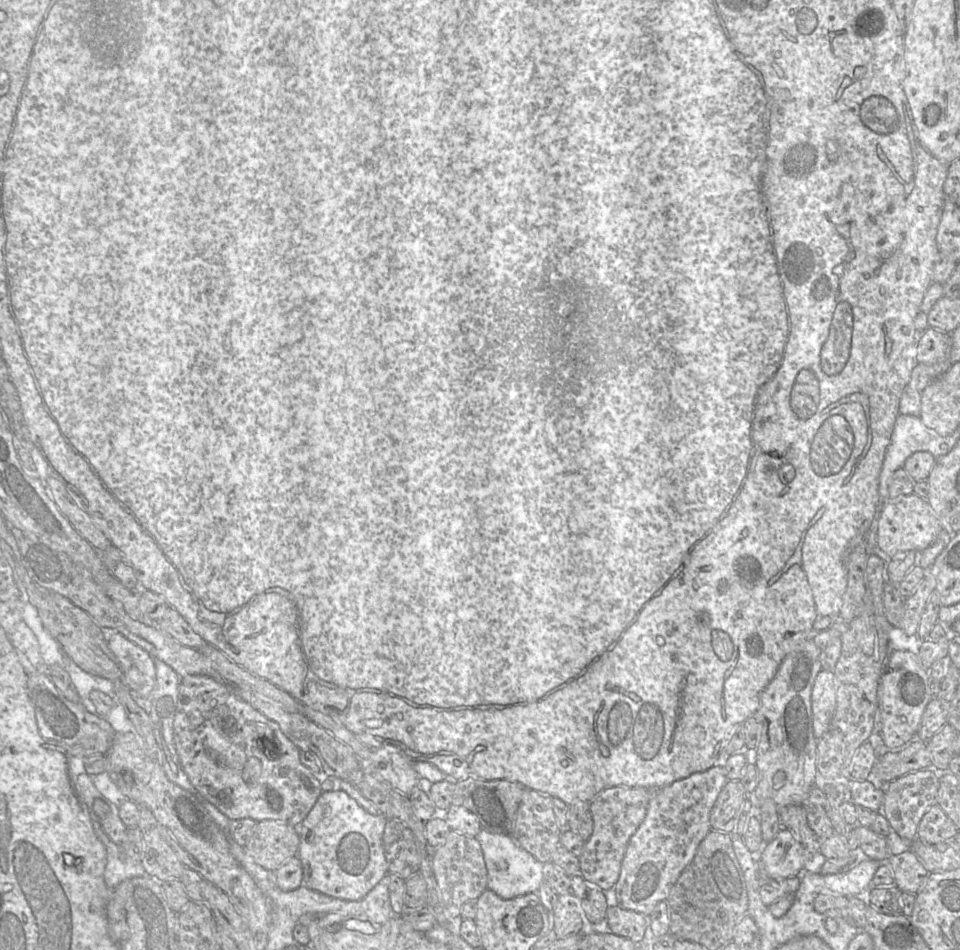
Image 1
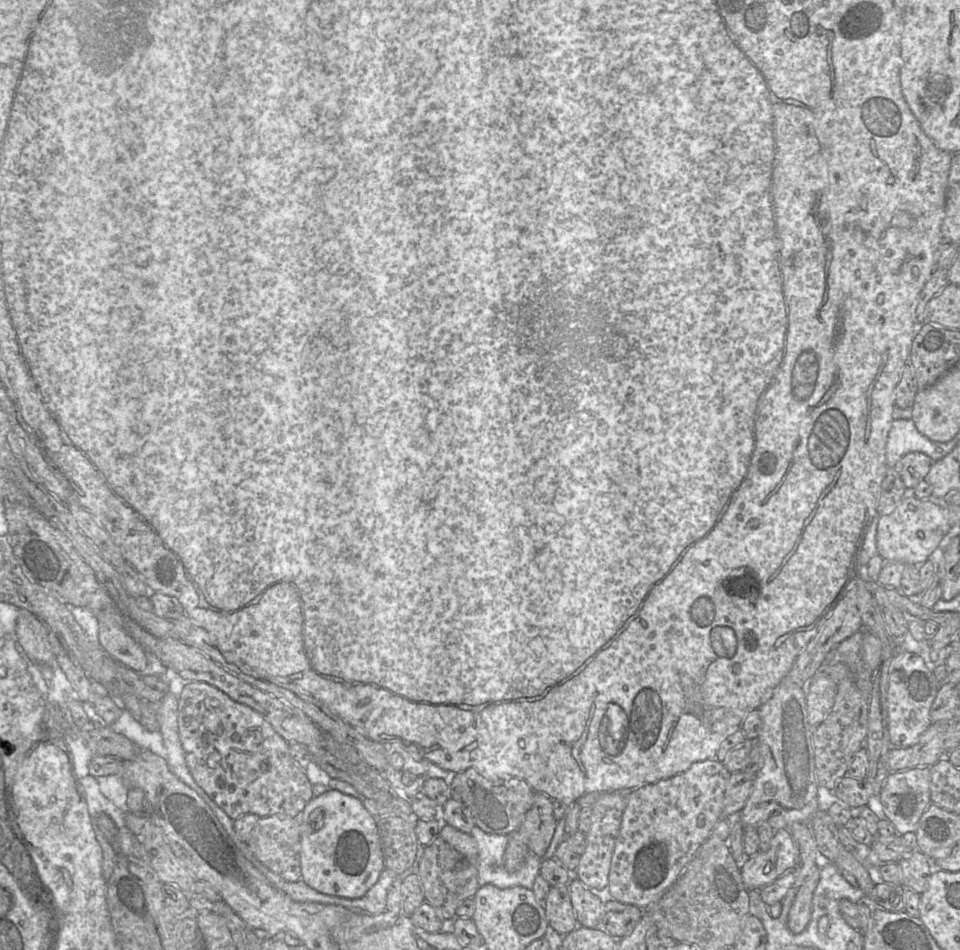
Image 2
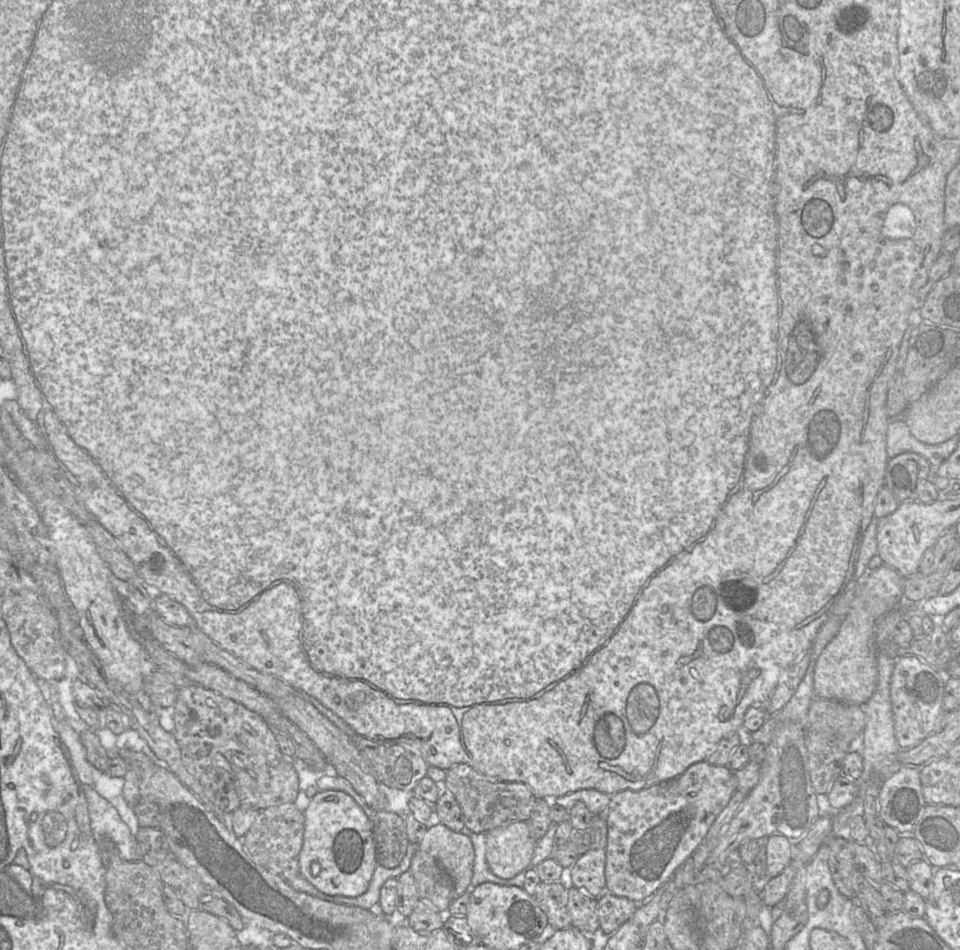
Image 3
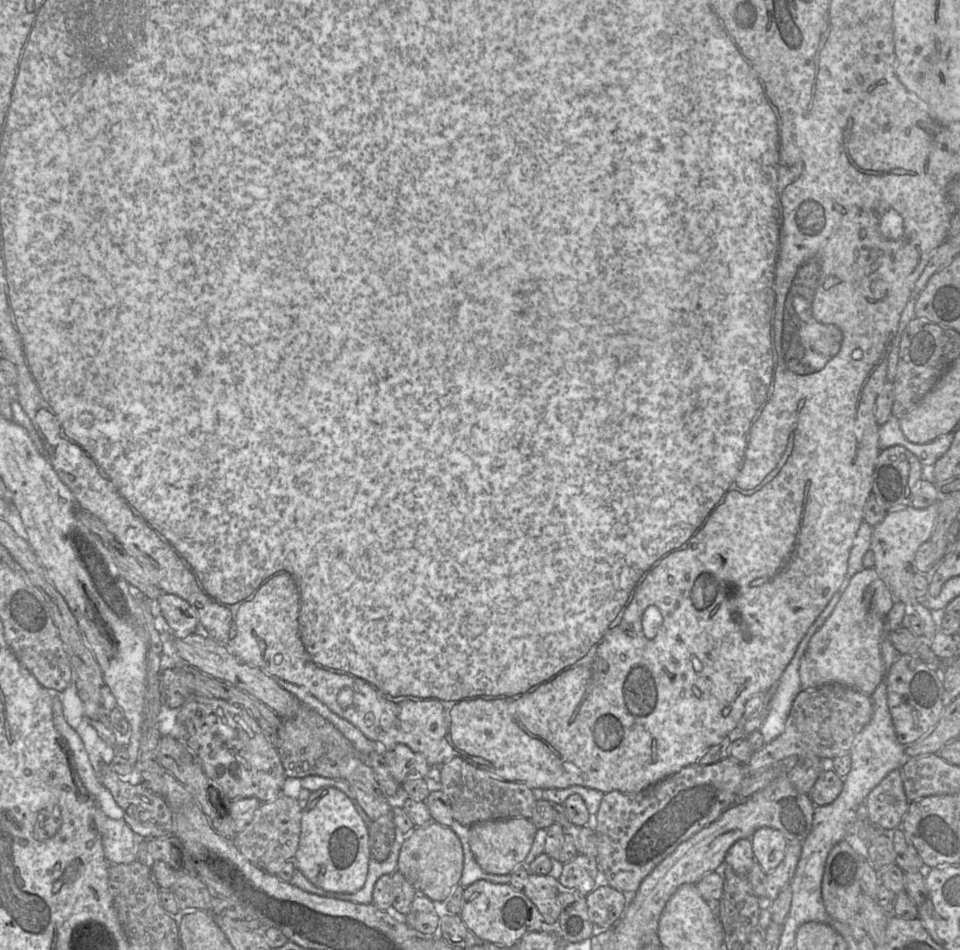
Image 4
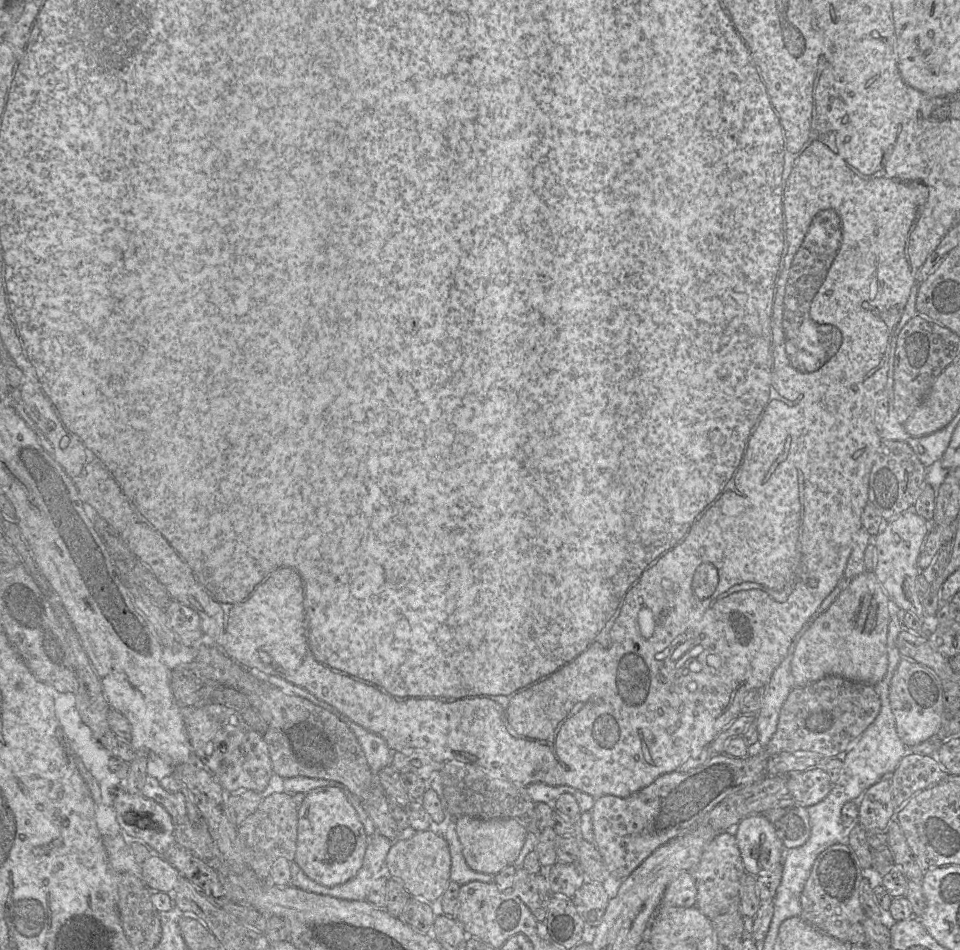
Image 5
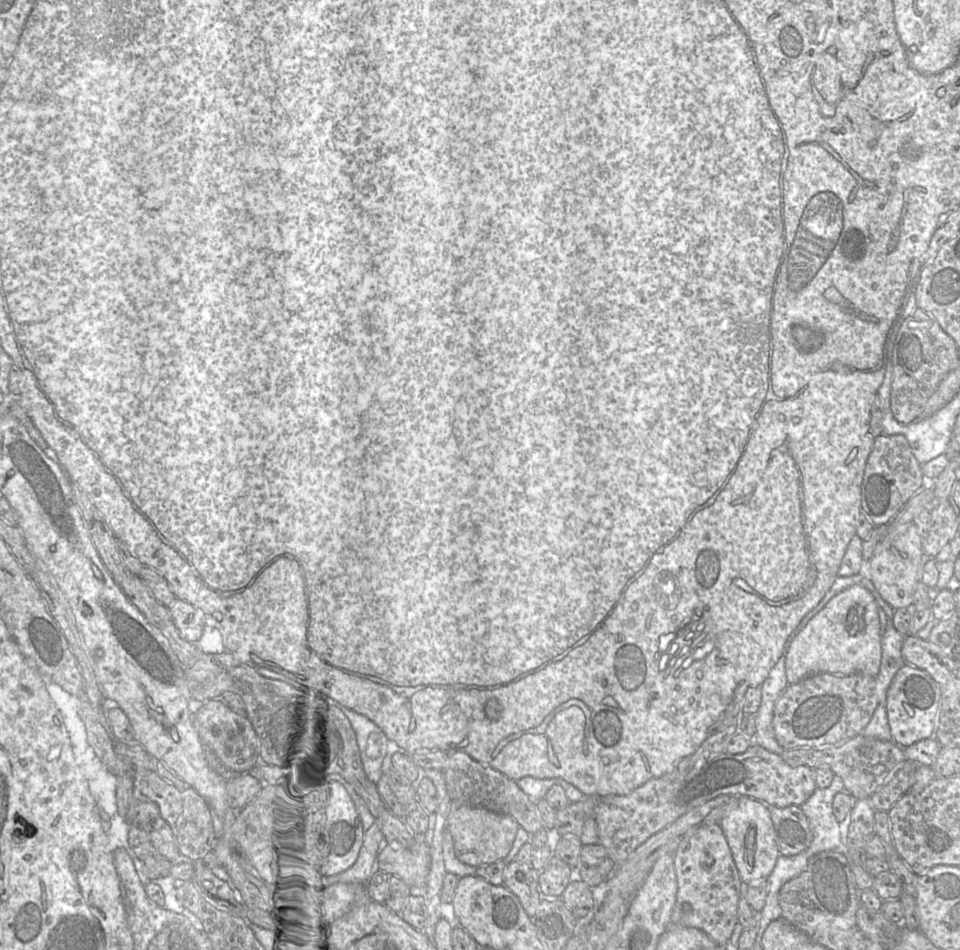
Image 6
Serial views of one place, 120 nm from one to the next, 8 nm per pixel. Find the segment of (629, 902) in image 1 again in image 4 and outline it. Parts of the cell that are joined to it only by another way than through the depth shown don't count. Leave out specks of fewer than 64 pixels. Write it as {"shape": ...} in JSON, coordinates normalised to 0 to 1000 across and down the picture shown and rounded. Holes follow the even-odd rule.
{"shape":[[[760,797],[743,804],[723,803],[665,835],[652,836],[644,832],[628,837],[620,858],[623,912],[629,920],[628,927],[655,943],[659,942],[669,927],[680,915],[713,885],[747,863],[751,857],[768,843],[771,826],[778,816],[777,804]]]}

